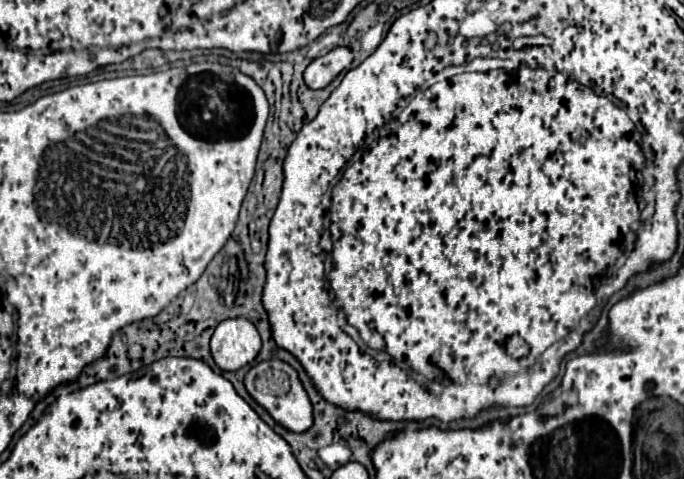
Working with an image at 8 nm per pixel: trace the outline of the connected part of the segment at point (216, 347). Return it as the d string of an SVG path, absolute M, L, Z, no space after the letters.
M230 318L216 326L210 348L220 370L240 370L258 356L262 340L252 322Z

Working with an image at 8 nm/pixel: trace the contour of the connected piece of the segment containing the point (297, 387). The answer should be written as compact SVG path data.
M266 360L266 362L258 362L256 366L252 366L244 378L246 390L250 392L250 396L264 406L270 416L284 428L292 430L292 432L306 432L312 428L314 424L314 410L312 410L312 402L298 378L298 372L282 362L282 360Z

